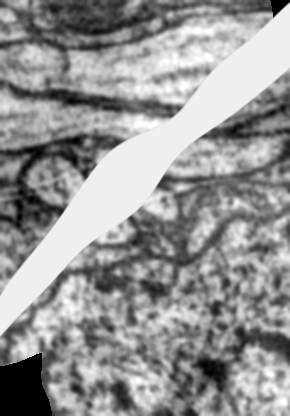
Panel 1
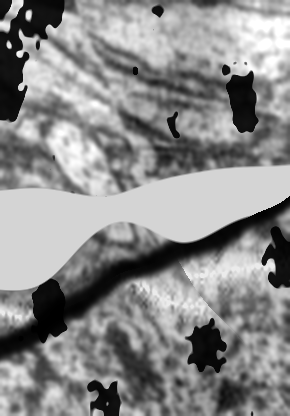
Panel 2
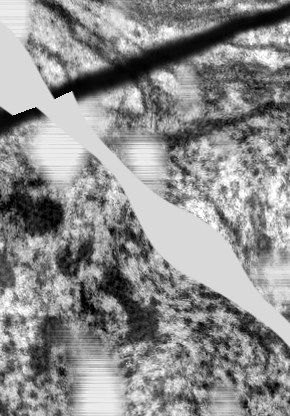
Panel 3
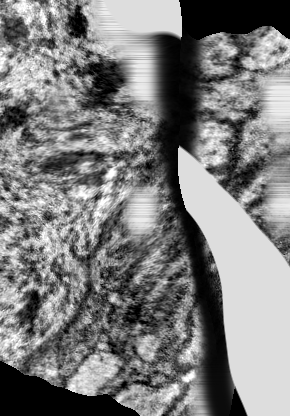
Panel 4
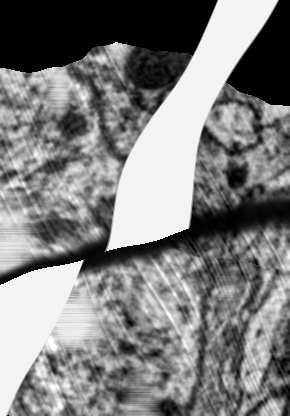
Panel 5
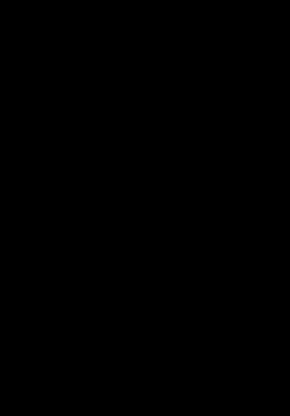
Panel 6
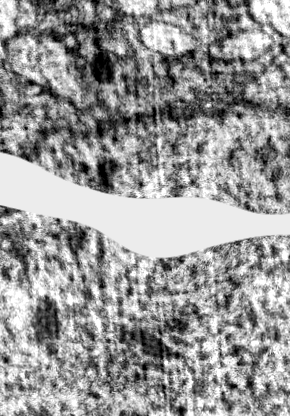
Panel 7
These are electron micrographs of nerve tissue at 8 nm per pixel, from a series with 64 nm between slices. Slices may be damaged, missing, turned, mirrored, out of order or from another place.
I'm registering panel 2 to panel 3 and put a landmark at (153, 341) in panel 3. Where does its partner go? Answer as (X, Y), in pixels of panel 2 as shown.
(144, 410)

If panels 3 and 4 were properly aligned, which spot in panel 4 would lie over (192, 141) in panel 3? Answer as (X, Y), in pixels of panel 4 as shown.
(102, 216)

